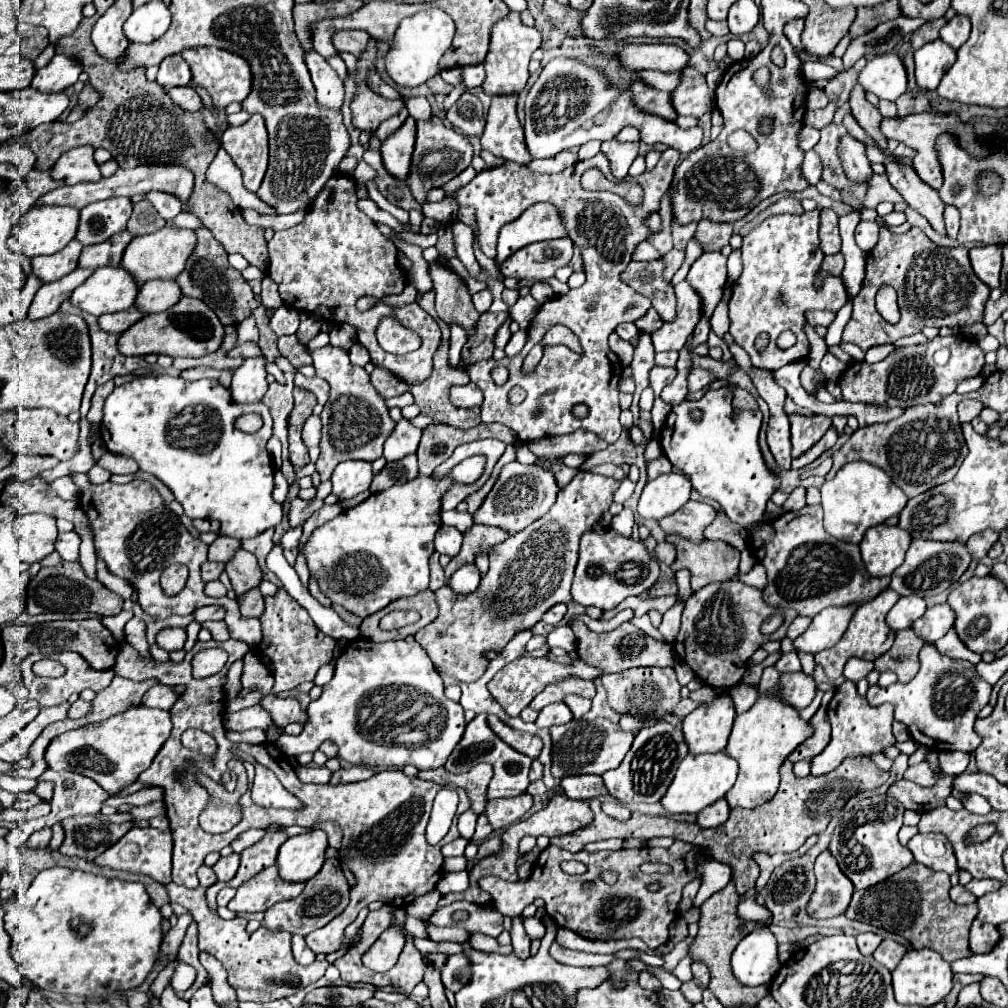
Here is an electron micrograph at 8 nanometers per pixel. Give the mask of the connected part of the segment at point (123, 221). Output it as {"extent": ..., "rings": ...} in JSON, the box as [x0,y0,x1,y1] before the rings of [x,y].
{"extent":[77,197,133,245],"rings":[[[113,197],[83,207],[77,241],[83,245],[97,245],[107,241],[127,227],[131,209],[133,205],[129,197]]]}

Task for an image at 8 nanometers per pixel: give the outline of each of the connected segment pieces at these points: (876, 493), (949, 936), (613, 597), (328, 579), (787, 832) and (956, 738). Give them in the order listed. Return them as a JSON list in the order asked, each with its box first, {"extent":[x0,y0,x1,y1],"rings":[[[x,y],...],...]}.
[{"extent":[821,461,907,543],"rings":[[[865,461],[843,465],[831,481],[823,483],[821,499],[825,509],[825,531],[847,543],[859,543],[869,527],[899,515],[907,503],[907,495],[889,479],[889,475],[885,475],[885,471],[881,471],[881,467]]]},{"extent":[847,863,979,961],"rings":[[[911,863],[893,877],[853,893],[853,901],[847,909],[847,919],[857,919],[891,933],[905,937],[915,949],[931,947],[945,961],[955,961],[971,956],[969,951],[969,927],[979,913],[977,903],[957,905],[949,899],[949,875],[933,873],[921,863]]]},{"extent":[571,529,659,609],"rings":[[[605,529],[603,533],[589,531],[581,537],[581,549],[579,549],[579,563],[575,569],[575,579],[571,585],[571,595],[573,601],[579,605],[593,605],[599,609],[615,609],[625,597],[629,595],[641,595],[647,591],[655,581],[659,579],[659,561],[651,557],[643,545],[643,541],[635,541],[633,537],[623,537],[613,529]]]},{"extent":[303,455,485,619],"rings":[[[473,455],[457,463],[445,479],[419,475],[405,485],[373,493],[361,505],[321,525],[303,551],[321,591],[361,619],[399,597],[425,591],[429,587],[427,561],[433,553],[433,535],[441,527],[441,497],[455,483],[475,483],[483,475],[483,469],[485,455]]]},{"extent":[550,757,889,895],"rings":[[[849,757],[835,771],[831,771],[823,777],[809,775],[803,779],[793,775],[791,761],[787,759],[783,763],[781,785],[779,785],[779,791],[775,793],[775,797],[771,801],[759,805],[757,809],[735,807],[731,811],[731,817],[727,819],[727,823],[723,823],[717,829],[703,829],[697,823],[679,823],[679,821],[673,821],[669,817],[645,815],[639,811],[633,811],[627,821],[617,821],[617,819],[609,817],[601,811],[599,799],[591,799],[589,807],[595,815],[593,823],[589,827],[585,827],[585,831],[577,831],[573,835],[563,835],[563,837],[553,837],[550,839],[550,844],[571,853],[579,853],[587,843],[611,839],[611,837],[619,837],[619,839],[637,837],[641,841],[647,841],[653,837],[675,837],[679,841],[703,847],[705,851],[709,851],[709,855],[715,861],[727,863],[733,869],[733,881],[737,885],[737,893],[743,895],[751,887],[755,887],[755,881],[759,877],[759,867],[751,859],[753,853],[757,853],[757,851],[763,851],[763,853],[783,851],[783,853],[787,853],[787,851],[799,849],[807,837],[819,835],[821,831],[825,831],[831,817],[843,809],[843,805],[849,797],[853,797],[859,791],[877,789],[887,779],[889,779],[889,771],[877,769],[877,765],[869,757]]]},{"extent":[867,647,991,751],"rings":[[[923,647],[919,653],[919,673],[909,683],[893,683],[889,687],[871,685],[867,701],[871,705],[893,703],[895,721],[907,725],[911,739],[933,751],[975,751],[981,737],[975,733],[977,713],[989,703],[991,685],[985,683],[969,661],[957,661],[941,655],[935,647]]]}]

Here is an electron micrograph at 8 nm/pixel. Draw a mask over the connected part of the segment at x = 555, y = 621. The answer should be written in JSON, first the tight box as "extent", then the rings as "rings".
{"extent":[543,603,567,625],"rings":[[[559,603],[559,605],[551,607],[551,609],[543,615],[543,621],[549,623],[549,625],[559,625],[559,623],[563,621],[565,613],[567,613],[567,605],[565,605],[565,603]]]}

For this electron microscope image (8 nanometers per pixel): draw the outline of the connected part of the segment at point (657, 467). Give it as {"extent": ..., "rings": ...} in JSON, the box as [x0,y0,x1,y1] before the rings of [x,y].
{"extent":[647,455,673,479],"rings":[[[661,455],[661,457],[657,457],[655,461],[649,461],[649,463],[647,463],[649,479],[655,479],[655,477],[659,477],[659,475],[671,471],[671,469],[673,469],[673,465],[669,463],[669,459],[665,459],[665,455]]]}

